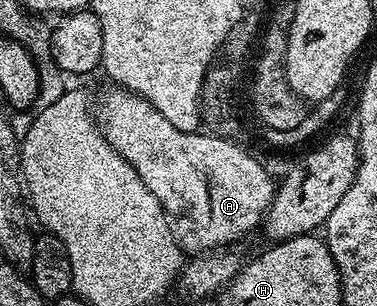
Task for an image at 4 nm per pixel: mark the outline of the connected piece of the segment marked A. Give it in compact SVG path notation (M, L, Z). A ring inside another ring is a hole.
M108 86L101 94L94 115L106 142L110 142L110 146L114 146L114 150L118 150L118 154L138 170L138 178L142 178L150 194L158 198L168 215L174 238L185 253L203 254L236 246L232 244L263 225L268 207L272 205L272 195L276 193L276 184L271 174L243 148L243 143L214 136L204 130L178 130L178 126L174 126L174 122L166 122L150 102L115 86Z

